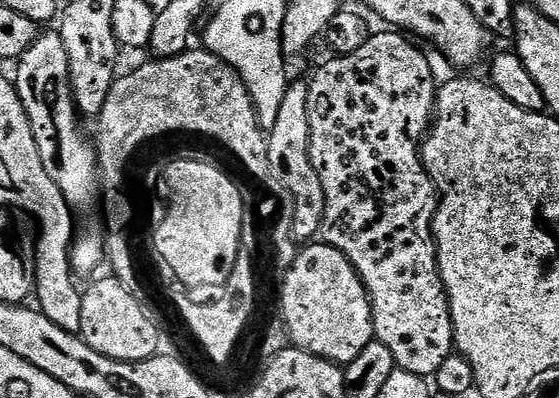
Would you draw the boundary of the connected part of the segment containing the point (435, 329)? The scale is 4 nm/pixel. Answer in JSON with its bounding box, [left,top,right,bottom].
[307,29,454,377]

